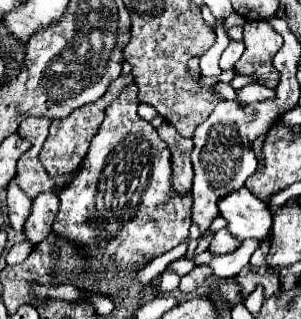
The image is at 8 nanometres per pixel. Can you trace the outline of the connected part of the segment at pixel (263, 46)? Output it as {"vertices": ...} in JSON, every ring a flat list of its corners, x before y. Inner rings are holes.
{"vertices":[[252,20,244,24,244,44,246,50,234,68,242,74,256,74,260,84,276,88,280,72,272,66,272,56,280,50,282,36,266,20]]}

